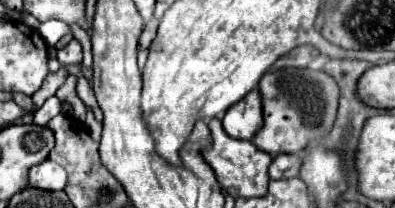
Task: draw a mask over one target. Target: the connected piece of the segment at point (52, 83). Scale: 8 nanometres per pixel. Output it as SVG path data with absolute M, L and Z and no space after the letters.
M58 70L58 72L50 72L48 76L46 76L46 80L44 80L44 84L42 84L42 88L32 96L32 100L34 100L34 108L40 108L42 104L44 104L44 100L46 98L50 98L50 96L54 96L56 94L56 90L58 90L58 86L66 80L66 70Z

